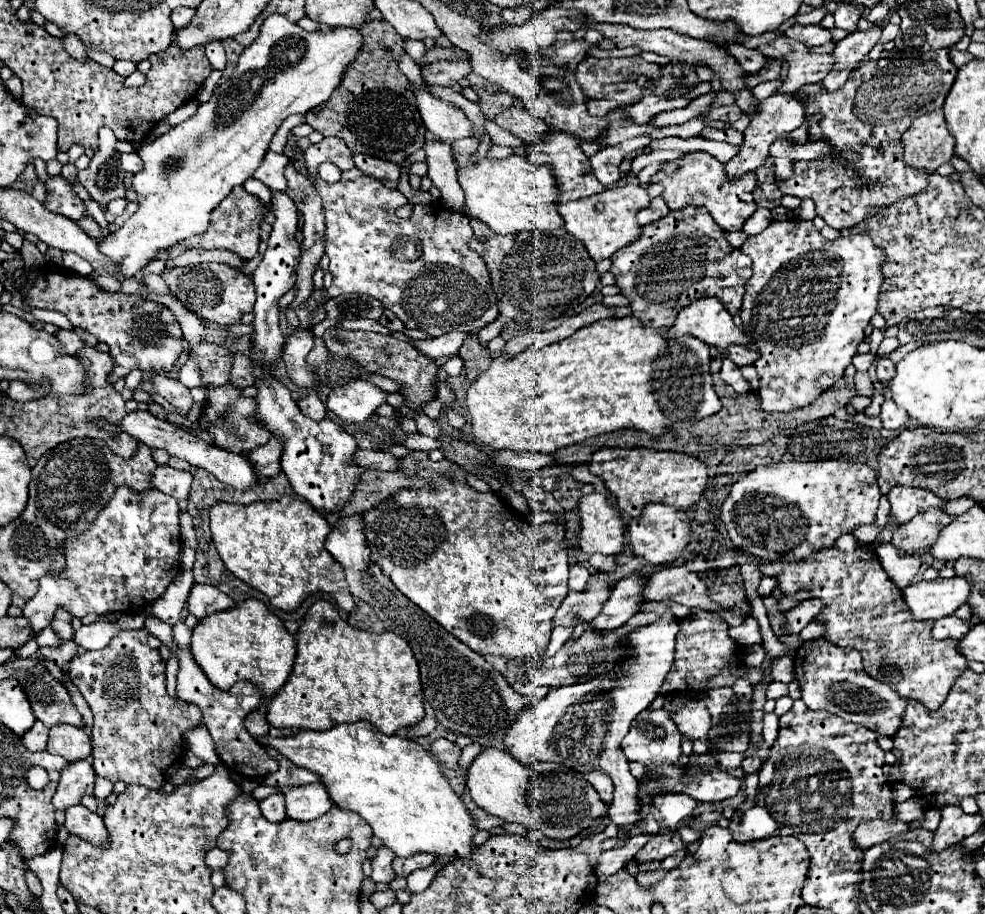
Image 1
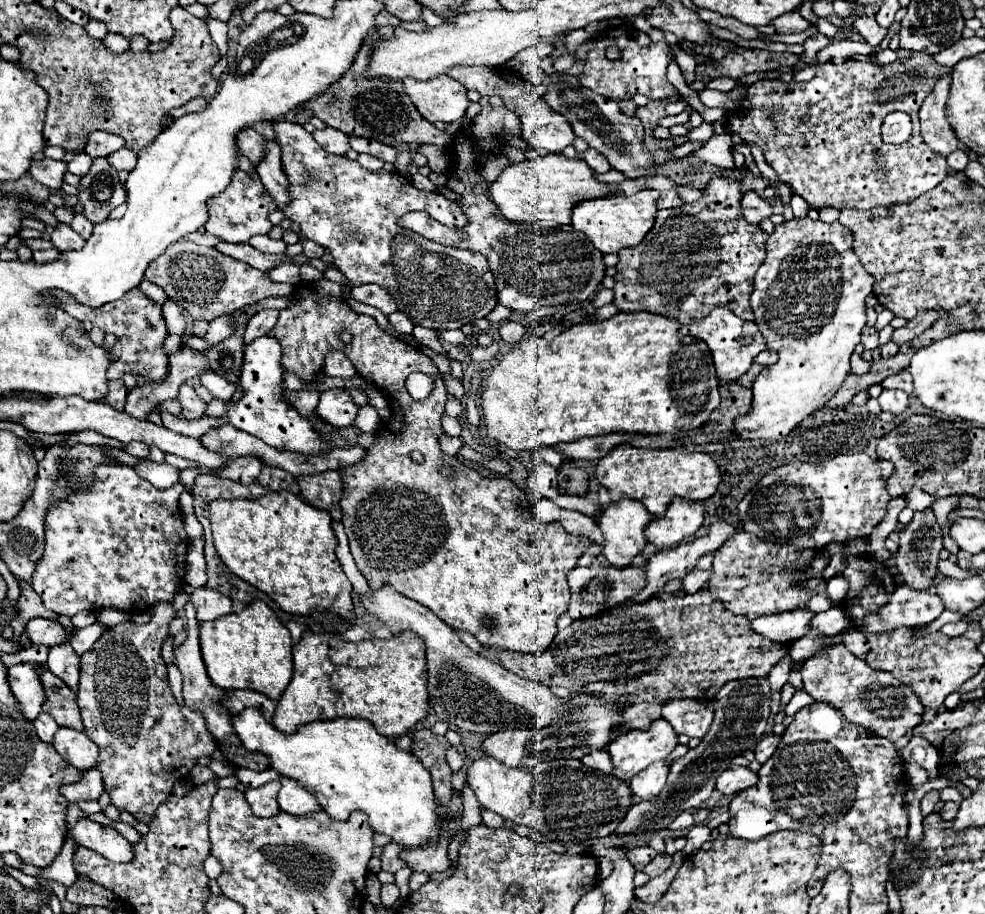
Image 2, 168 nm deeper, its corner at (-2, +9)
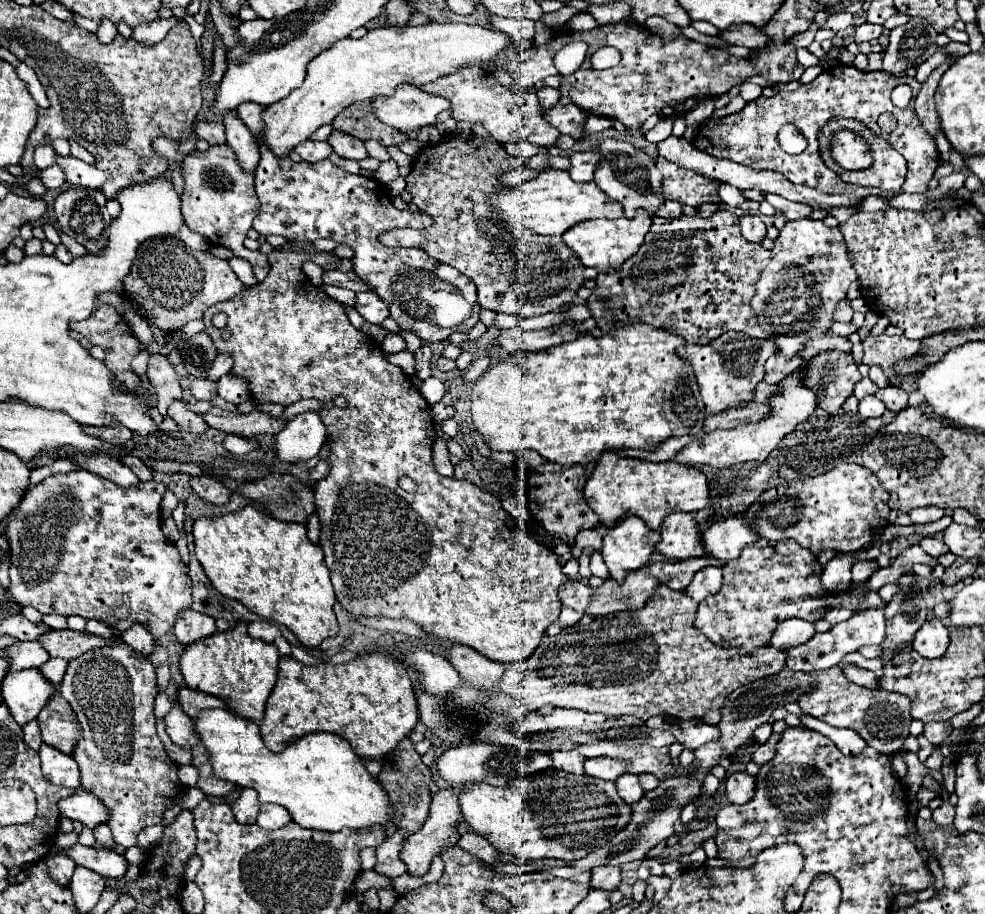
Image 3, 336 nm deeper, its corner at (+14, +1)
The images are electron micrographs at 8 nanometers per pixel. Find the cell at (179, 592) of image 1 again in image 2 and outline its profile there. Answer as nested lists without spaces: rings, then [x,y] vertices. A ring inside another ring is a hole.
[[[160,601],[150,607],[150,623],[138,625],[134,621],[124,621],[108,629],[94,647],[80,657],[78,707],[82,711],[86,735],[100,747],[96,767],[102,773],[104,787],[110,793],[112,803],[118,809],[130,811],[142,823],[152,819],[156,807],[170,795],[174,781],[184,779],[200,755],[212,755],[216,751],[216,741],[206,727],[204,713],[190,709],[188,705],[178,705],[168,685],[166,663],[160,655],[160,647],[170,635],[168,625],[174,617],[174,605]]]

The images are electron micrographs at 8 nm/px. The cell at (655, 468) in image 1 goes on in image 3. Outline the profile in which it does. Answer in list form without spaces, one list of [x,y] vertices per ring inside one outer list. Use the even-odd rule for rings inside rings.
[[[604,453],[600,457],[600,461],[596,463],[596,469],[592,471],[590,479],[586,481],[584,487],[584,497],[588,501],[588,505],[592,507],[592,511],[600,517],[600,523],[606,527],[614,527],[618,525],[618,521],[636,515],[642,521],[646,521],[646,525],[650,529],[660,529],[664,517],[672,511],[690,511],[696,513],[700,509],[704,509],[710,501],[710,491],[708,491],[708,479],[700,469],[692,469],[690,465],[680,465],[676,461],[666,461],[666,463],[652,463],[652,461],[644,461],[644,459],[632,459],[632,457],[620,457],[618,453]]]

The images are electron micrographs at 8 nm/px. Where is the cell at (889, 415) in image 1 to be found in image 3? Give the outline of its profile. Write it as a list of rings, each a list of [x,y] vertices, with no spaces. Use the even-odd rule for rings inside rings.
[[[864,397],[862,401],[860,401],[860,409],[858,409],[858,413],[864,417],[864,419],[868,419],[868,417],[882,417],[882,413],[886,411],[886,407],[884,407],[884,403],[878,399],[878,397]]]

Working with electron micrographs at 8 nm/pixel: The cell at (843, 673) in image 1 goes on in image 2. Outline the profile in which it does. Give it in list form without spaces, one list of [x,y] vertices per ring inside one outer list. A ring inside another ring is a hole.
[[[844,643],[824,647],[806,659],[802,663],[802,679],[804,691],[810,693],[814,701],[830,703],[832,707],[840,709],[848,721],[872,729],[890,741],[896,741],[916,727],[924,711],[924,705],[920,705],[918,697],[912,693],[912,689],[908,689],[908,685],[900,683],[888,671],[872,669],[864,659],[850,653]]]

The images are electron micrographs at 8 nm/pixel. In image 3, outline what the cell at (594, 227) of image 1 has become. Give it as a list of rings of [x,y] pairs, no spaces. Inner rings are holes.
[[[640,209],[640,213],[636,213],[636,217],[632,221],[628,221],[626,217],[584,221],[584,223],[574,225],[572,229],[568,229],[562,235],[562,239],[580,257],[580,261],[582,261],[584,267],[594,267],[600,273],[606,273],[610,269],[620,271],[620,267],[624,265],[624,261],[630,259],[640,249],[646,233],[650,231],[650,225],[652,225],[652,219],[648,217],[648,213],[644,213]]]

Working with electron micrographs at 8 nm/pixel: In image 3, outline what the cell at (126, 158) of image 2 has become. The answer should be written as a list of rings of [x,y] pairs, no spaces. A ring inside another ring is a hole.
[[[56,155],[56,165],[64,171],[64,177],[70,185],[74,187],[102,187],[108,173],[96,169],[94,165],[86,165],[84,161],[68,155],[68,157],[60,157]]]

